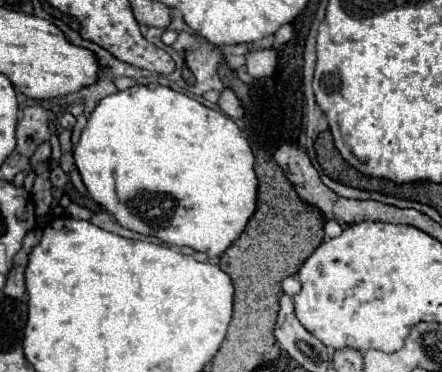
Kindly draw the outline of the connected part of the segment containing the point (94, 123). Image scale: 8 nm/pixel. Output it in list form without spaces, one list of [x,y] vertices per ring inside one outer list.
[[[132,86],[102,98],[74,148],[74,162],[90,198],[114,214],[120,226],[156,236],[172,246],[190,246],[208,258],[220,258],[256,210],[254,154],[242,130],[224,112],[206,108],[168,86]]]

